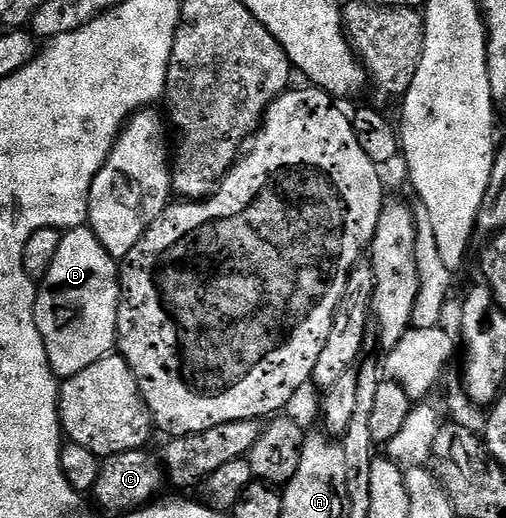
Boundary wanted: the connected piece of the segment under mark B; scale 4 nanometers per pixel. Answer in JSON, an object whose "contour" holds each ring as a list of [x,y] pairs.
{"contour":[[[89,227],[68,229],[62,233],[62,242],[56,251],[56,259],[52,259],[52,267],[48,267],[45,277],[37,286],[38,298],[34,304],[36,327],[46,344],[50,366],[59,379],[72,377],[84,371],[84,367],[92,367],[100,359],[111,356],[116,345],[110,341],[78,341],[101,327],[102,321],[97,317],[98,305],[117,306],[119,290],[116,282],[119,270],[116,258],[108,255],[108,251],[100,243],[100,239]]]}

